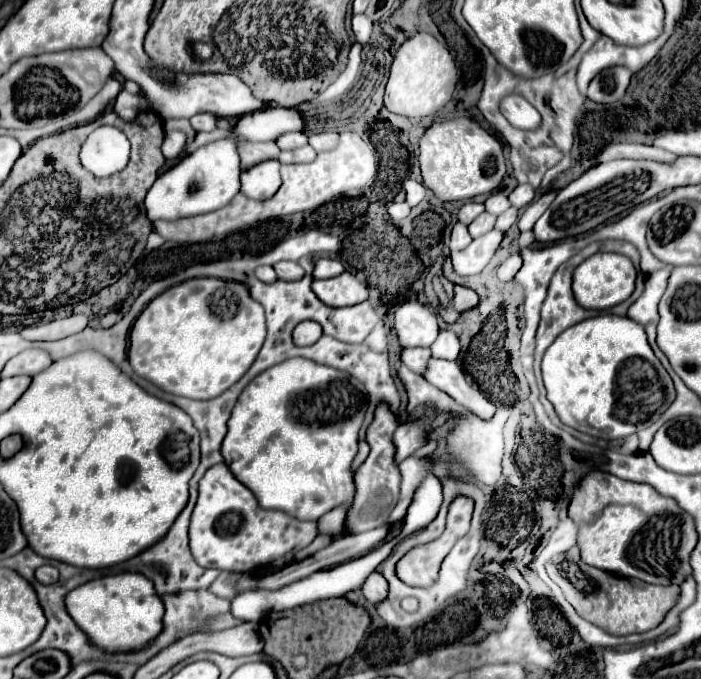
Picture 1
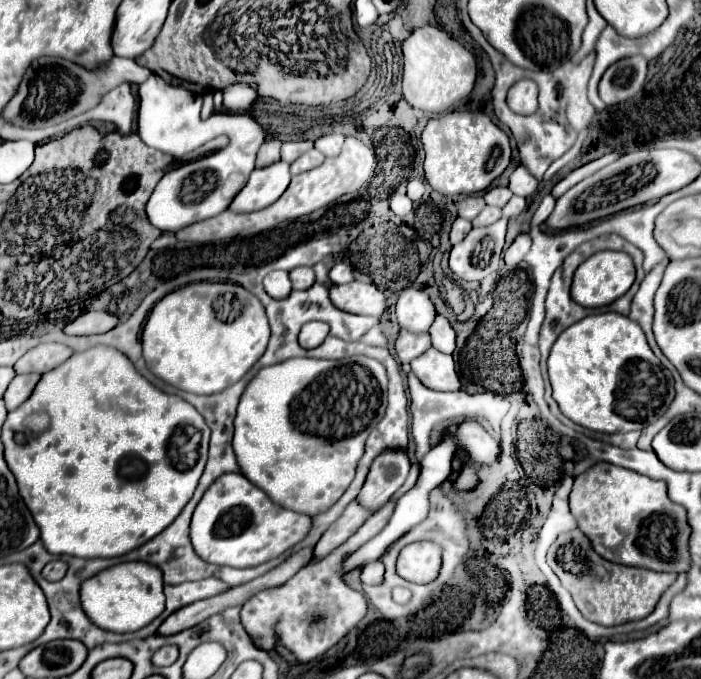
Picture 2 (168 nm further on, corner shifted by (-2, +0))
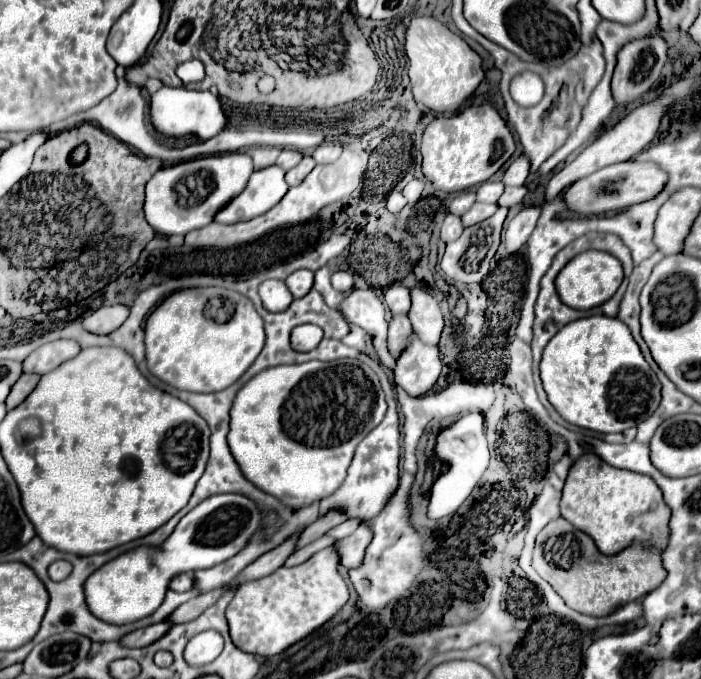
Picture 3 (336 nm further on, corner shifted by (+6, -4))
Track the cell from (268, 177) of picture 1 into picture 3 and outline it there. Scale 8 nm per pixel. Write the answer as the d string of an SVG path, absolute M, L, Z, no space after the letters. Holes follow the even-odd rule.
M279 166L255 170L249 178L247 188L215 214L215 222L235 224L265 214L285 196L287 188L289 186L285 182L285 172Z

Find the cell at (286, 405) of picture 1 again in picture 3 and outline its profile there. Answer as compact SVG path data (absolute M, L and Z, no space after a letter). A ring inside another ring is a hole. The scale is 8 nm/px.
M359 360L273 366L237 392L227 441L249 482L283 504L301 508L339 488L357 444L383 420L385 410L377 374Z

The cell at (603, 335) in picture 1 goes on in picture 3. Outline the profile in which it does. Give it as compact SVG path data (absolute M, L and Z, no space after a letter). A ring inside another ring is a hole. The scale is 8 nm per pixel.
M609 316L579 318L563 326L563 330L559 330L543 350L541 380L549 402L567 422L603 434L623 432L631 426L637 426L643 418L655 412L661 400L661 384L657 382L655 372L645 362L637 342L631 336L631 330L621 320Z

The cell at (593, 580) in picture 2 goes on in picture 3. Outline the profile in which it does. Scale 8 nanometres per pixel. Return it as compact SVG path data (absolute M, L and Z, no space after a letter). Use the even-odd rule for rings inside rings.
M565 518L549 522L535 540L533 568L547 580L565 604L581 614L607 616L615 608L643 598L657 588L667 572L661 564L659 548L645 548L643 544L631 544L613 556L605 556L597 550L591 536L573 528Z

